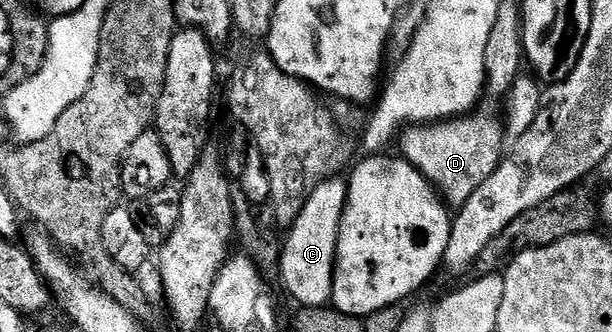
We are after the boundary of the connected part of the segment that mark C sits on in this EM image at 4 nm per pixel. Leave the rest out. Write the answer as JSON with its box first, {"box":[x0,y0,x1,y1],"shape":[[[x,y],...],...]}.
{"box":[280,178,349,308],"shape":[[[326,178],[310,192],[301,206],[301,213],[292,221],[293,230],[284,239],[280,281],[298,300],[301,308],[324,308],[332,301],[334,273],[337,271],[337,243],[349,185],[345,180]]]}

